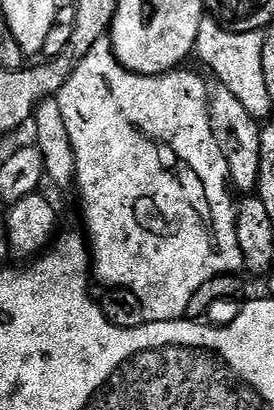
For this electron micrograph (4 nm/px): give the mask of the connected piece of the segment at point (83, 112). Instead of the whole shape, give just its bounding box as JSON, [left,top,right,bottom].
[56,36,245,320]

